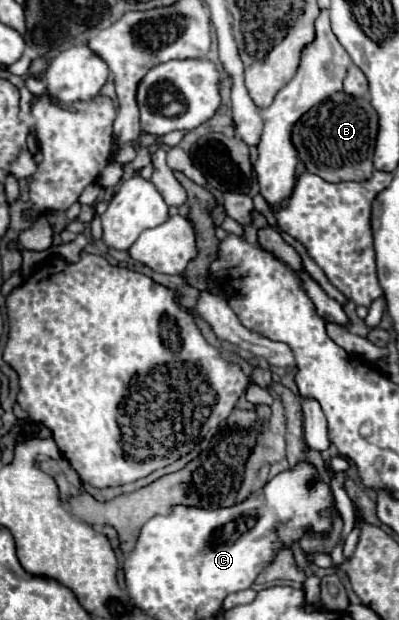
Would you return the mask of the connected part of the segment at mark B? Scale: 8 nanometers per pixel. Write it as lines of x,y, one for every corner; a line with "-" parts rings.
345,92
311,108
293,128
293,144
307,172
327,182
361,182
373,174
373,148
377,138
377,112
365,98
353,98

